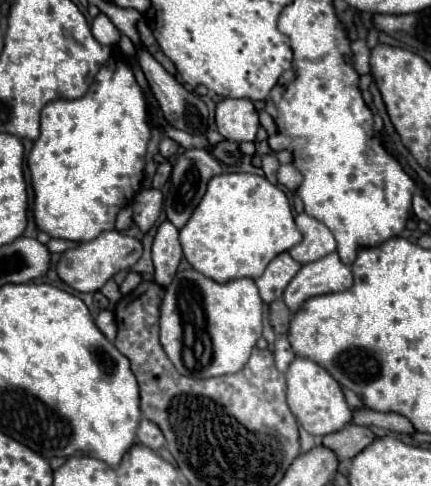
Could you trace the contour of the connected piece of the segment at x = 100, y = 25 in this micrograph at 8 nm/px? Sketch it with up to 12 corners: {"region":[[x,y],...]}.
{"region":[[103,12],[93,20],[93,36],[117,46],[121,32]]}

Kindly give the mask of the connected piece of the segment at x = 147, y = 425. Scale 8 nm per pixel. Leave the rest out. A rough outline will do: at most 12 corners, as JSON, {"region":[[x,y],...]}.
{"region":[[147,418],[141,420],[137,438],[151,450],[165,446],[163,432]]}

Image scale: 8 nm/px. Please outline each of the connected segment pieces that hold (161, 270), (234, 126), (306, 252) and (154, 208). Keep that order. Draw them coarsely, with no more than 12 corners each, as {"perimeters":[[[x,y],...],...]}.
{"perimeters":[[[165,220],[153,240],[155,282],[171,284],[181,262],[179,230]],[[247,98],[221,100],[215,110],[219,134],[253,142],[257,110]],[[307,214],[295,224],[303,240],[289,250],[307,264],[335,252],[331,230]],[[141,190],[133,220],[147,232],[161,214],[161,190]]]}

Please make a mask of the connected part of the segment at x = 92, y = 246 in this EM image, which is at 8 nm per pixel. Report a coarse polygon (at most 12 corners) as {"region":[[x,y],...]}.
{"region":[[101,232],[61,254],[57,276],[97,292],[141,256],[141,242]]}

